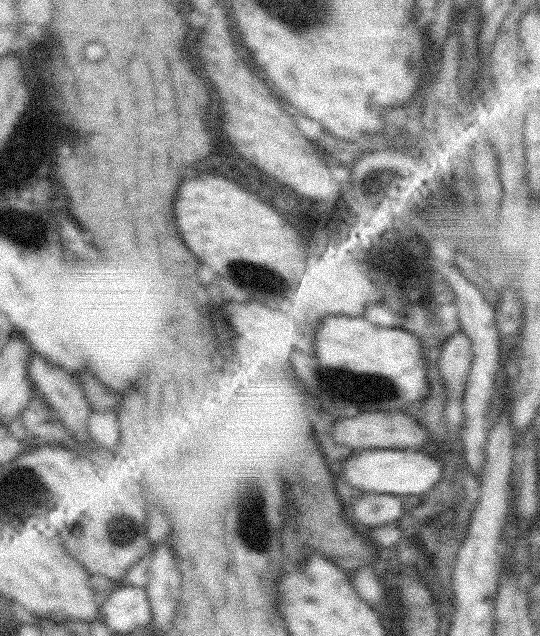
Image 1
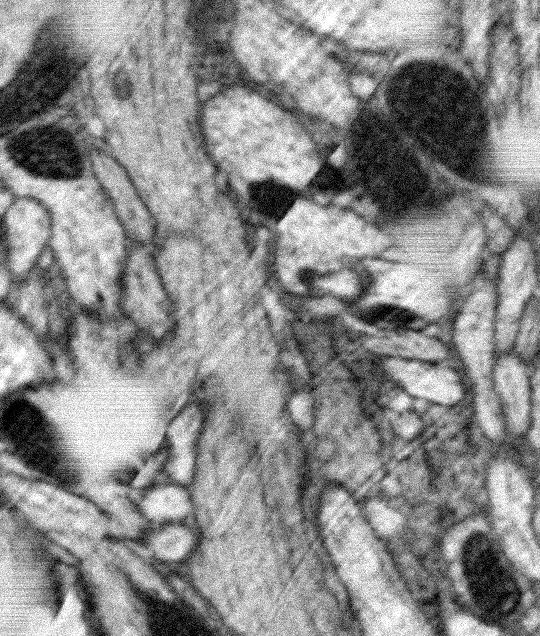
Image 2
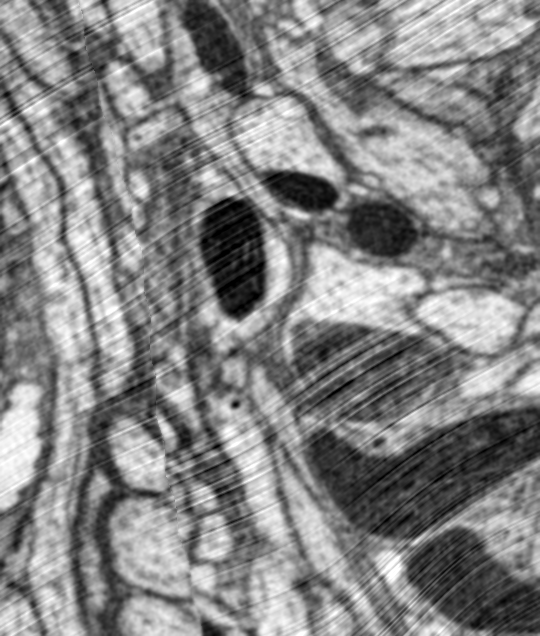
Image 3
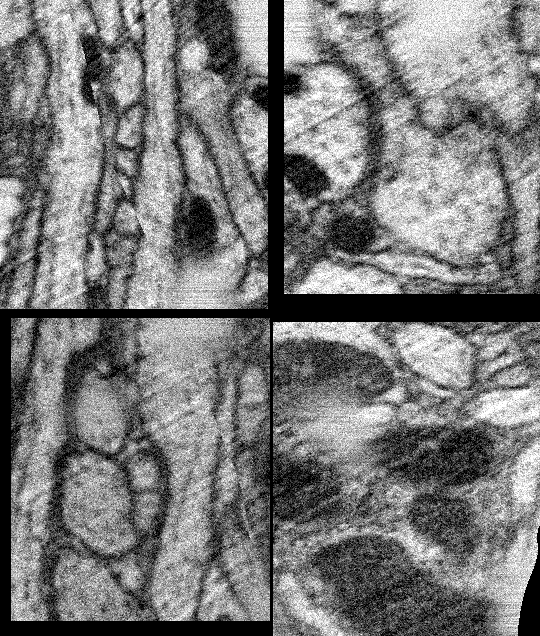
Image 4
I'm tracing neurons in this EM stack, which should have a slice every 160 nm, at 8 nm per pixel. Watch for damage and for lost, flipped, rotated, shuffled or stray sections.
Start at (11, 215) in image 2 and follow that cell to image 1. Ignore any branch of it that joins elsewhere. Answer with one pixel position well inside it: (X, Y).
(12, 392)

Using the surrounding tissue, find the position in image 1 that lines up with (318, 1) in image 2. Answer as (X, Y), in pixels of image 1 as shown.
(319, 93)

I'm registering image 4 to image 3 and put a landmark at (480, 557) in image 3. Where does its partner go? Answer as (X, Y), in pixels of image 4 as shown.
(400, 581)

